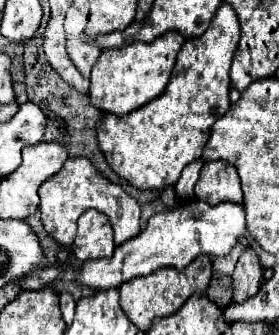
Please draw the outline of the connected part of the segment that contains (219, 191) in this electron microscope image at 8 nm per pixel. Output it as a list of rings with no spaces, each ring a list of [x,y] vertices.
[[[225,160],[205,162],[205,166],[201,168],[201,176],[195,184],[195,196],[211,206],[219,202],[241,204],[243,192],[235,168]]]

